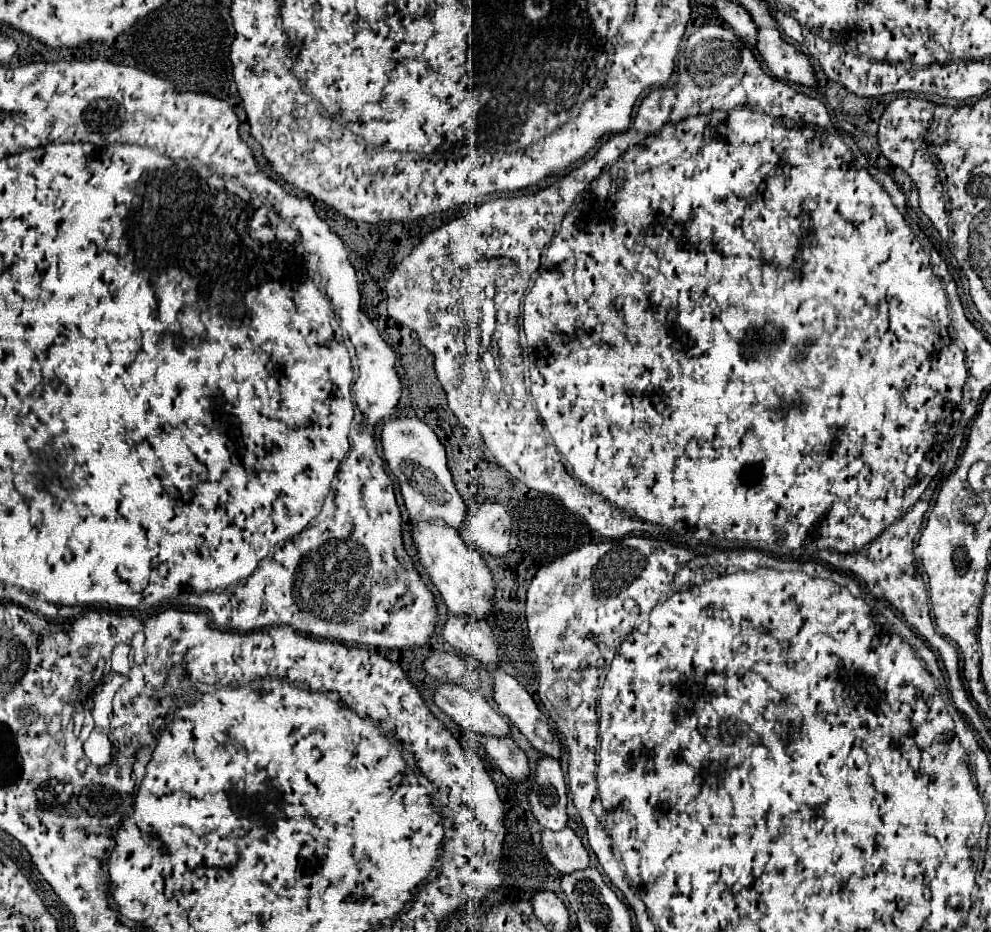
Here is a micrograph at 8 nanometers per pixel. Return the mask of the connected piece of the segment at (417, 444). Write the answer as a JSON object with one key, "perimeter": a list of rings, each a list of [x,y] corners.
{"perimeter":[[[391,418],[383,426],[381,444],[383,444],[383,454],[389,464],[389,470],[399,480],[405,508],[409,512],[411,522],[443,520],[447,526],[459,530],[463,522],[465,502],[453,484],[451,472],[447,468],[447,452],[439,442],[439,438],[435,436],[435,432],[421,420]]]}

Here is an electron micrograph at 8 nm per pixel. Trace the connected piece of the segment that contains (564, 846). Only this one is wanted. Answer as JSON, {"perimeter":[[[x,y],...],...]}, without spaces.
{"perimeter":[[[571,828],[561,832],[543,830],[543,852],[561,874],[573,874],[591,866],[589,852]]]}

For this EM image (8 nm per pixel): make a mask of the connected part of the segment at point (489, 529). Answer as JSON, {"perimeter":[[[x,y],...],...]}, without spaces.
{"perimeter":[[[483,502],[473,516],[467,518],[465,530],[469,532],[471,544],[491,556],[503,556],[509,550],[511,518],[499,502]]]}

